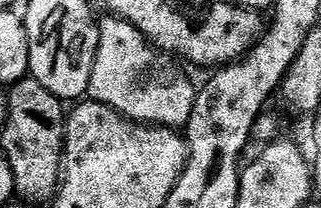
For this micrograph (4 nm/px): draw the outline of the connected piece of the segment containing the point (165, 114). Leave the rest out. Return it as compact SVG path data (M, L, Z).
M107 17L99 24L99 52L91 78L90 98L109 105L136 123L172 129L186 128L195 114L196 84L187 79L171 79L168 83L146 83L143 78L151 67L152 48L143 34L124 19Z

